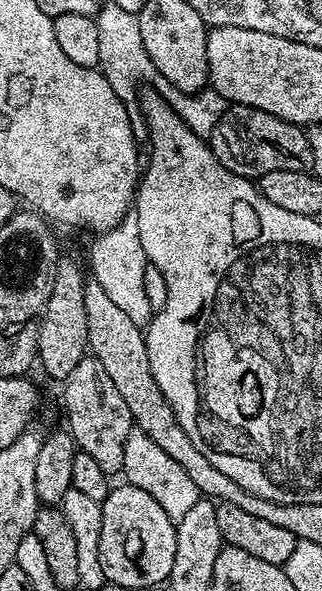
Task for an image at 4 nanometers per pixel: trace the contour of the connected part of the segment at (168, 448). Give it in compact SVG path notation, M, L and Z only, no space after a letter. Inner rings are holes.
M88 280L84 287L83 303L86 306L88 350L103 365L107 375L115 384L115 389L122 394L123 401L132 415L134 426L141 430L172 460L182 465L191 481L194 481L198 492L212 500L221 500L221 479L224 477L219 469L215 469L207 457L200 453L191 439L183 433L174 416L170 403L162 395L154 375L150 371L150 361L147 358L144 330L133 323L120 308L110 300L109 296L94 280Z

